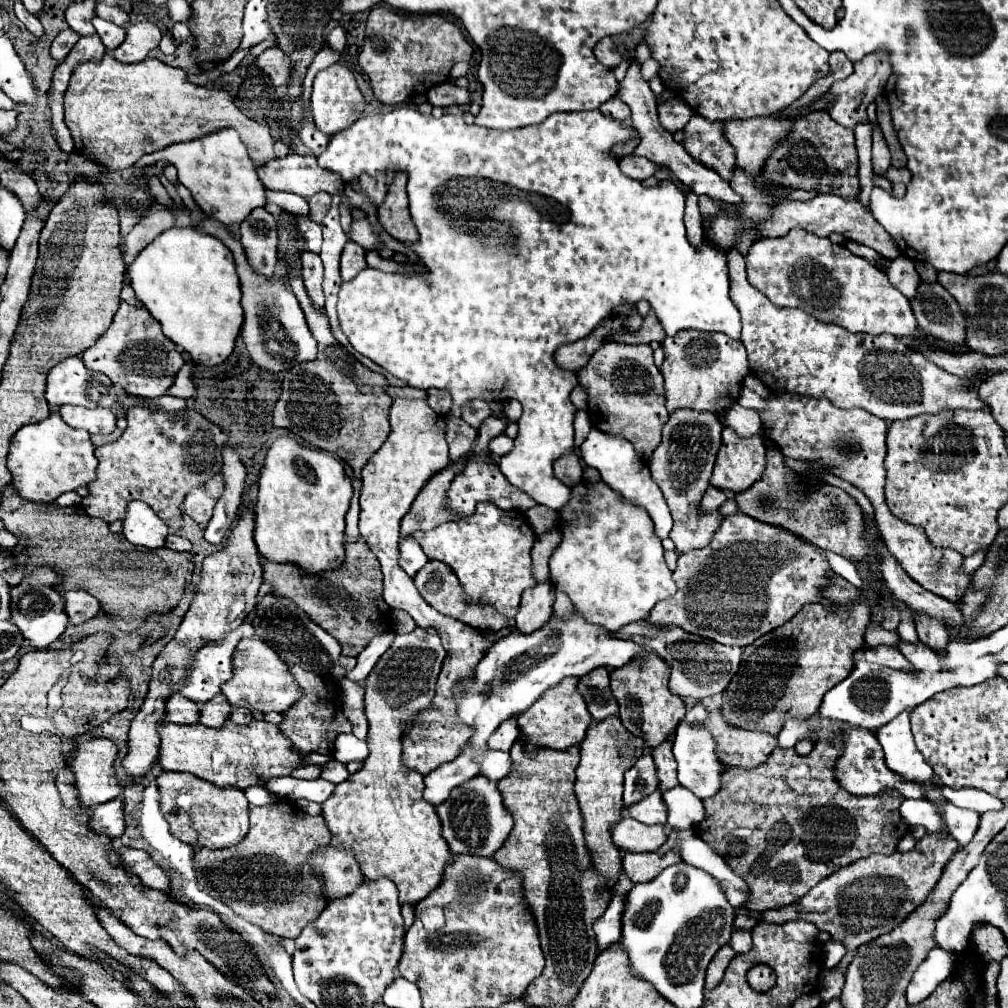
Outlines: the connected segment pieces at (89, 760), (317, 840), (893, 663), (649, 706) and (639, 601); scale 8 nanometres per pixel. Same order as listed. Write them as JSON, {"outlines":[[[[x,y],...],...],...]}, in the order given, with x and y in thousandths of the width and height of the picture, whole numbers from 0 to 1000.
{"outlines":[[[[100,731],[84,733],[66,751],[66,761],[74,769],[74,783],[76,783],[78,799],[92,803],[92,801],[96,801],[96,799],[100,799],[104,795],[114,793],[120,787],[120,781],[116,779],[116,775],[112,771],[112,755],[114,755],[114,751],[116,751],[114,737],[110,733],[100,733]]],[[[277,793],[275,797],[261,801],[247,799],[247,814],[249,814],[247,826],[237,838],[223,842],[201,840],[193,844],[191,860],[195,866],[197,882],[207,886],[211,892],[223,896],[227,902],[237,906],[237,910],[259,920],[261,924],[293,932],[324,900],[324,894],[318,890],[318,874],[316,870],[313,870],[313,866],[309,866],[305,858],[305,848],[316,840],[324,840],[328,826],[320,811],[309,811],[301,807],[287,793]]],[[[872,640],[872,642],[860,642],[858,644],[858,654],[864,658],[872,658],[876,662],[886,662],[886,664],[894,664],[894,666],[904,666],[900,654],[894,650],[894,646],[890,642],[880,642],[880,640]]],[[[642,646],[638,648],[638,652],[630,652],[626,654],[622,660],[606,664],[606,686],[614,697],[614,713],[616,717],[628,727],[640,733],[640,739],[650,741],[654,737],[658,737],[662,731],[668,729],[670,721],[674,719],[674,715],[680,711],[680,697],[674,689],[670,689],[664,684],[664,668],[666,668],[666,660],[662,660],[662,656],[658,652],[654,652],[650,646]]],[[[576,477],[566,485],[566,501],[555,509],[559,535],[545,557],[547,578],[564,590],[570,604],[582,616],[612,626],[618,620],[642,614],[652,596],[670,590],[672,582],[642,507],[622,501],[596,477]]]]}

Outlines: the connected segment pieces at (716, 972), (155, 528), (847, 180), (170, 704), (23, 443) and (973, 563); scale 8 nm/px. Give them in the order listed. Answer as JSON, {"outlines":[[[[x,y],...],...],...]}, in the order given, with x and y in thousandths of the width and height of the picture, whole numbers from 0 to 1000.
{"outlines":[[[[717,938],[717,941],[713,941],[713,945],[709,945],[709,949],[705,951],[703,961],[701,961],[701,971],[699,971],[701,983],[705,983],[713,977],[713,973],[717,971],[717,967],[719,967],[727,949],[729,949],[729,943],[723,938]]],[[[128,497],[126,509],[122,515],[122,531],[128,539],[140,541],[146,545],[156,545],[164,541],[168,523],[150,507],[142,497]]],[[[799,110],[785,126],[771,146],[765,150],[759,162],[759,176],[775,182],[777,186],[793,186],[793,188],[809,188],[813,191],[828,191],[840,197],[848,197],[852,188],[850,178],[850,150],[846,130],[824,120],[820,110]]],[[[172,688],[164,695],[164,713],[168,717],[189,719],[197,715],[197,703],[195,699],[191,699],[191,695],[186,695],[186,691],[178,691],[178,688]]],[[[53,410],[45,418],[25,422],[13,432],[7,453],[7,463],[13,471],[11,481],[29,497],[55,497],[61,489],[86,483],[94,477],[96,455],[92,447],[94,443],[84,426],[72,426],[59,414],[59,410]]],[[[971,545],[971,547],[967,547],[965,551],[961,551],[961,553],[957,553],[957,561],[955,561],[955,564],[959,564],[961,568],[965,568],[965,566],[969,566],[969,563],[973,563],[975,561],[975,557],[977,557],[977,545]]]]}

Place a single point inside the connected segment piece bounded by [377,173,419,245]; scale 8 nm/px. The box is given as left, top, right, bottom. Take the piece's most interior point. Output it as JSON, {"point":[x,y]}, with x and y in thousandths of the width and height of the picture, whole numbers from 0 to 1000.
{"point":[391,213]}

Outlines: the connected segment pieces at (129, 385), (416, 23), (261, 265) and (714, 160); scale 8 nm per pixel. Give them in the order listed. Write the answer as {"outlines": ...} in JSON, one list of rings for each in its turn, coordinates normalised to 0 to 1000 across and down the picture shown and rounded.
{"outlines":[[[[120,299],[110,324],[98,338],[80,350],[84,364],[104,370],[124,390],[134,394],[160,394],[170,384],[176,368],[182,364],[182,354],[174,340],[162,332],[158,318],[144,305]]],[[[374,5],[364,19],[356,64],[368,80],[370,94],[382,104],[396,104],[410,94],[422,94],[428,86],[445,80],[447,66],[453,61],[465,61],[467,55],[469,49],[459,31],[438,14],[398,16],[386,5]]],[[[255,205],[237,223],[239,241],[249,265],[261,273],[271,273],[275,261],[275,215],[263,205]]],[[[688,114],[686,120],[678,126],[680,150],[689,158],[713,172],[719,180],[727,176],[729,170],[729,152],[725,142],[717,132],[715,120],[701,120],[695,114]]]]}

